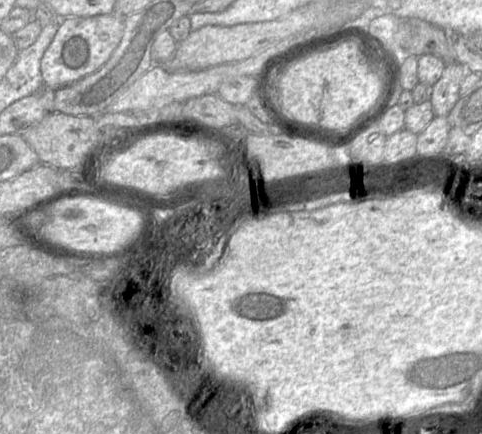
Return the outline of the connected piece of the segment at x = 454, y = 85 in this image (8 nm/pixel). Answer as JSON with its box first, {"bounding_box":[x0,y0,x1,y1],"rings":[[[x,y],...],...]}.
{"bounding_box":[431,63,466,117],"rings":[[[447,63],[441,78],[432,86],[431,104],[434,116],[447,117],[460,98],[459,89],[466,69],[459,63]]]}

